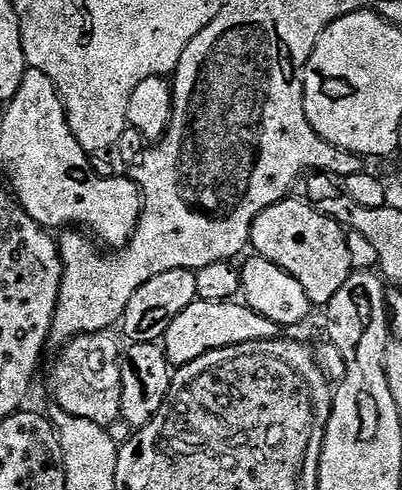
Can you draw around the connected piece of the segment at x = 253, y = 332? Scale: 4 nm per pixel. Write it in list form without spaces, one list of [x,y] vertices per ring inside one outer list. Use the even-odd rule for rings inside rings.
[[[196,300],[174,317],[162,340],[164,355],[169,366],[179,369],[190,361],[197,360],[210,351],[230,345],[245,344],[246,341],[274,339],[281,334],[282,327],[262,313],[243,302],[228,300],[226,302],[202,302]]]

